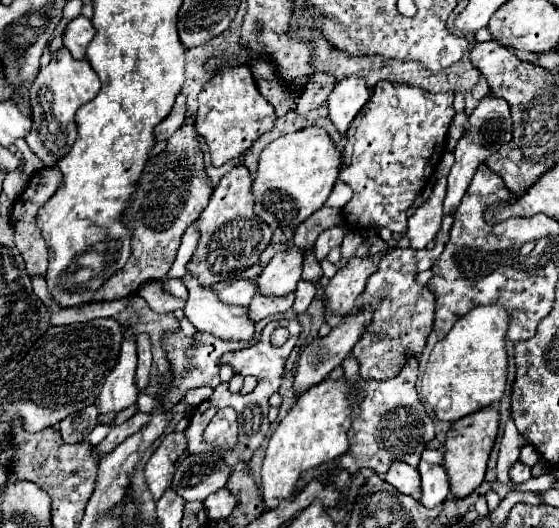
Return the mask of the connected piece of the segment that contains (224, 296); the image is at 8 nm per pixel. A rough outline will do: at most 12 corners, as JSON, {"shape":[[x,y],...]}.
{"shape":[[234,281],[218,291],[228,305],[248,305],[256,285]]}

